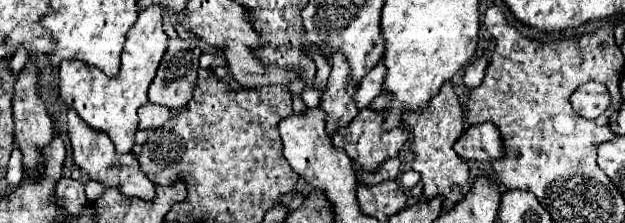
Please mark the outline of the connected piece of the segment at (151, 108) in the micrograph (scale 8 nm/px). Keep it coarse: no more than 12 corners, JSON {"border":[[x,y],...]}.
{"border":[[142,105],[140,127],[156,129],[166,121],[164,107]]}

